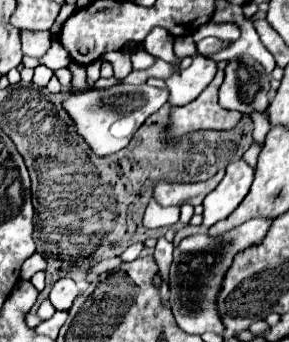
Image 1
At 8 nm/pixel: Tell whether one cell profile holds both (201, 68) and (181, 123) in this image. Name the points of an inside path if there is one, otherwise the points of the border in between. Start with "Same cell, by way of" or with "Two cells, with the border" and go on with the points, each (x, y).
Two cells, with the border (171, 106), (181, 107), (195, 101), (200, 96), (200, 93), (212, 82), (217, 71)

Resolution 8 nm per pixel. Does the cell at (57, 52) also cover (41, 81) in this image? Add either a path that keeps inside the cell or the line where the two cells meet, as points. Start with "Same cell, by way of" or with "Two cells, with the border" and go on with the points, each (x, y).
Two cells, with the border (34, 69), (39, 66), (46, 66), (48, 67), (48, 69), (51, 69), (55, 73)

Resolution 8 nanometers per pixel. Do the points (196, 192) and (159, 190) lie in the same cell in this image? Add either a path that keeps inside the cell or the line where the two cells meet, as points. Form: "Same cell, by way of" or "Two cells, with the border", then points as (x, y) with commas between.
Same cell, by way of (171, 197)

